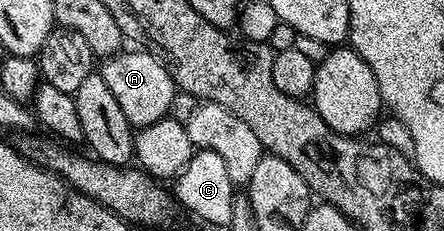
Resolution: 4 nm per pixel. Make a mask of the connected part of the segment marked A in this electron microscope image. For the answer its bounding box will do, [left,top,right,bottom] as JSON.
[99,50,179,129]

